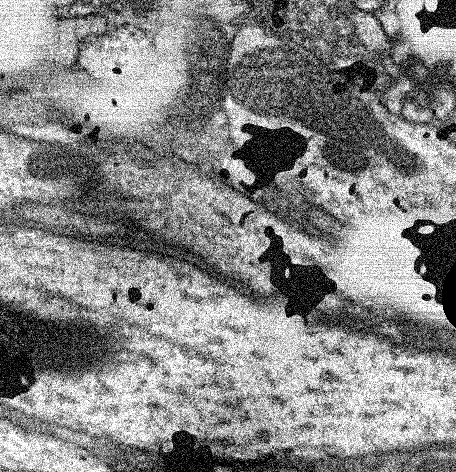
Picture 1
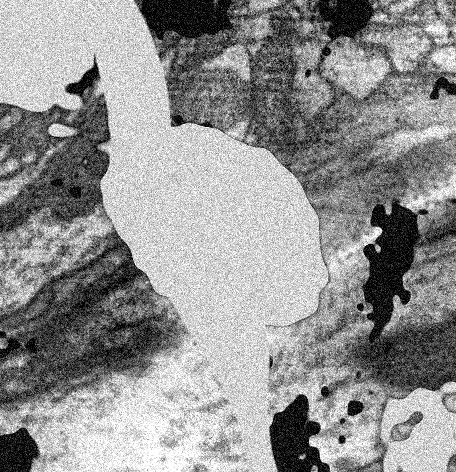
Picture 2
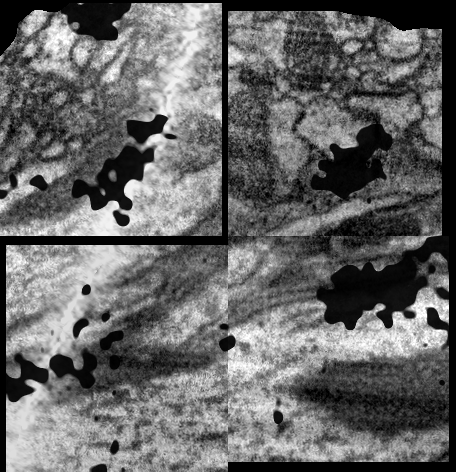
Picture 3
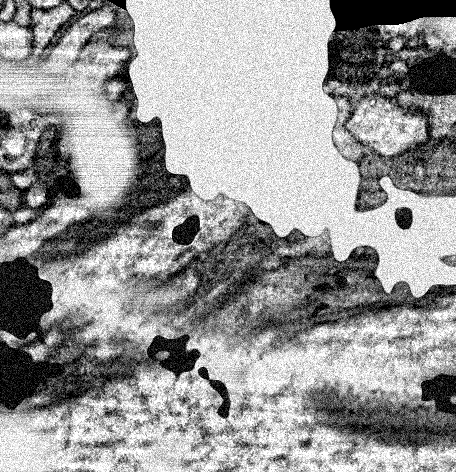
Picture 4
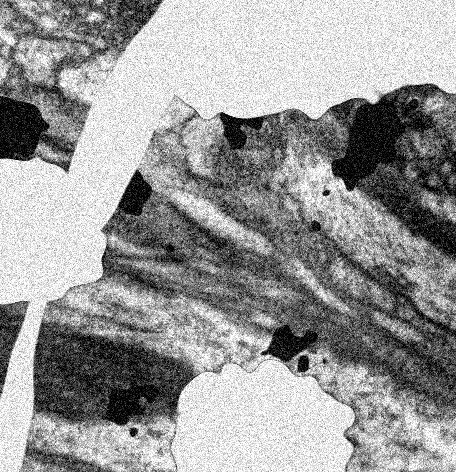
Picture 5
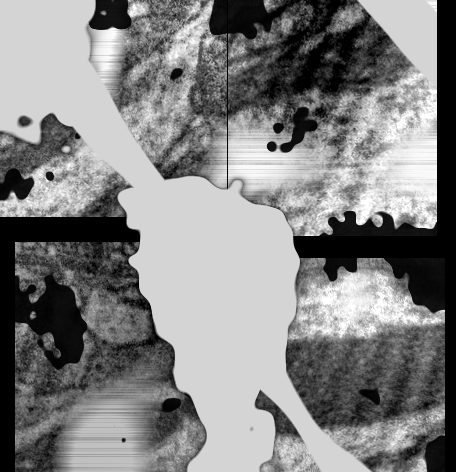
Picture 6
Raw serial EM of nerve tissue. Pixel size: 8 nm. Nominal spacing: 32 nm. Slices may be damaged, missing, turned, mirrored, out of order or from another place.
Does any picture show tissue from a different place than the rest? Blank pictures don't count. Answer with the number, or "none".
none

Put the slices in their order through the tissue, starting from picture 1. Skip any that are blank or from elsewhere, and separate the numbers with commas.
1, 2, 3, 4, 5, 6

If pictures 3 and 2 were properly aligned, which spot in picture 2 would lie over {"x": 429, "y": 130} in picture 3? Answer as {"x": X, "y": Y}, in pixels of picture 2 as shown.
{"x": 443, "y": 61}

